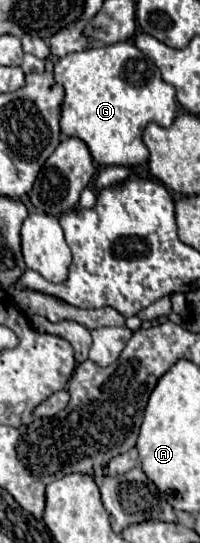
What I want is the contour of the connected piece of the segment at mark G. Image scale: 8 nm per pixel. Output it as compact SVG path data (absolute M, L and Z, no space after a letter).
M119 42L113 46L89 48L83 52L73 52L55 64L55 80L65 88L65 102L61 112L61 128L67 136L77 136L85 140L93 160L101 166L137 166L147 162L149 150L143 142L143 130L149 122L161 126L171 126L177 114L175 88L165 84L159 68L143 56L133 42Z

